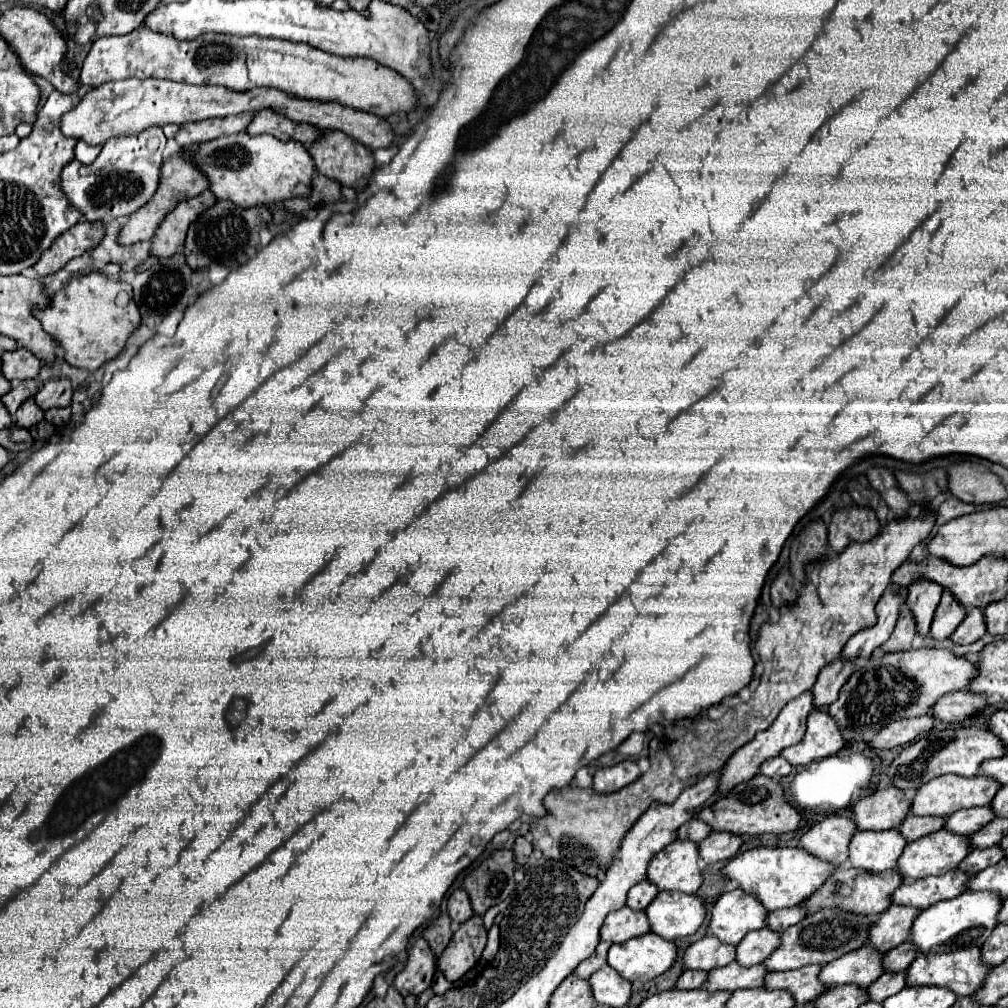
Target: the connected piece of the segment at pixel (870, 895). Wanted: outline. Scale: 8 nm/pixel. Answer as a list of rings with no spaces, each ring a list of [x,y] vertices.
[[[835,868],[835,872],[807,898],[803,900],[799,906],[805,910],[807,916],[819,912],[819,910],[827,910],[827,908],[837,908],[837,910],[845,910],[845,912],[853,912],[853,914],[865,914],[865,916],[877,916],[883,910],[887,910],[891,906],[889,902],[889,894],[893,894],[893,890],[901,884],[901,876],[895,876],[895,870],[887,870],[881,874],[873,874],[867,870],[857,870],[857,868]]]

